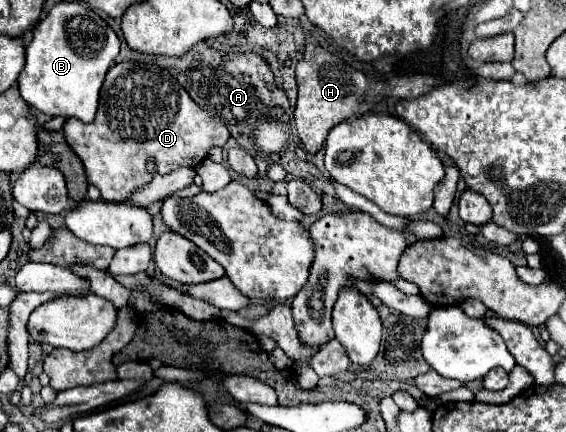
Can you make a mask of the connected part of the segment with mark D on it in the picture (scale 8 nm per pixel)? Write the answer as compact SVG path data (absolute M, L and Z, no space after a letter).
M121 62L111 66L101 88L95 120L91 124L83 124L81 120L67 118L63 132L67 144L73 148L73 152L81 158L85 166L87 182L97 186L101 190L101 196L113 202L127 200L137 188L149 184L153 174L149 174L145 168L147 158L155 158L157 174L165 176L181 166L199 166L201 160L205 160L209 148L225 146L231 136L225 124L215 122L207 112L203 112L167 70L141 62Z

